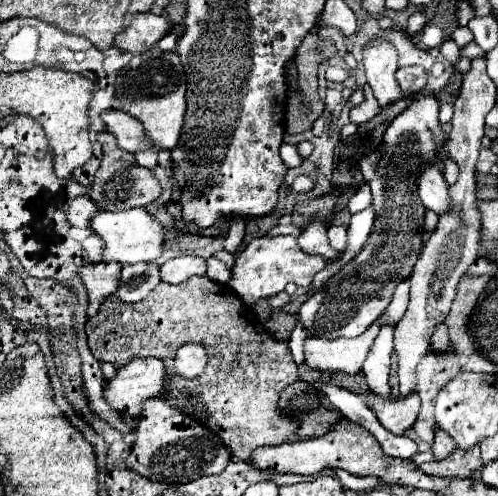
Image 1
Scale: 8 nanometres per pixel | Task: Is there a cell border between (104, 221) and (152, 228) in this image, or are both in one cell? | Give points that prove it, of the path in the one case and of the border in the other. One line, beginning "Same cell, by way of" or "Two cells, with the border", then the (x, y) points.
Same cell, by way of (117, 228)

